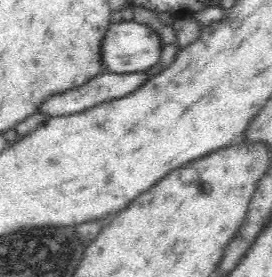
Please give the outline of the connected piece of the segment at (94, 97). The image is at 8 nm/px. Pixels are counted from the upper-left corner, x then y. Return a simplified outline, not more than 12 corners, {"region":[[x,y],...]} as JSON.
{"region":[[103,71],[79,87],[49,96],[36,113],[76,114],[125,97],[145,72]]}

